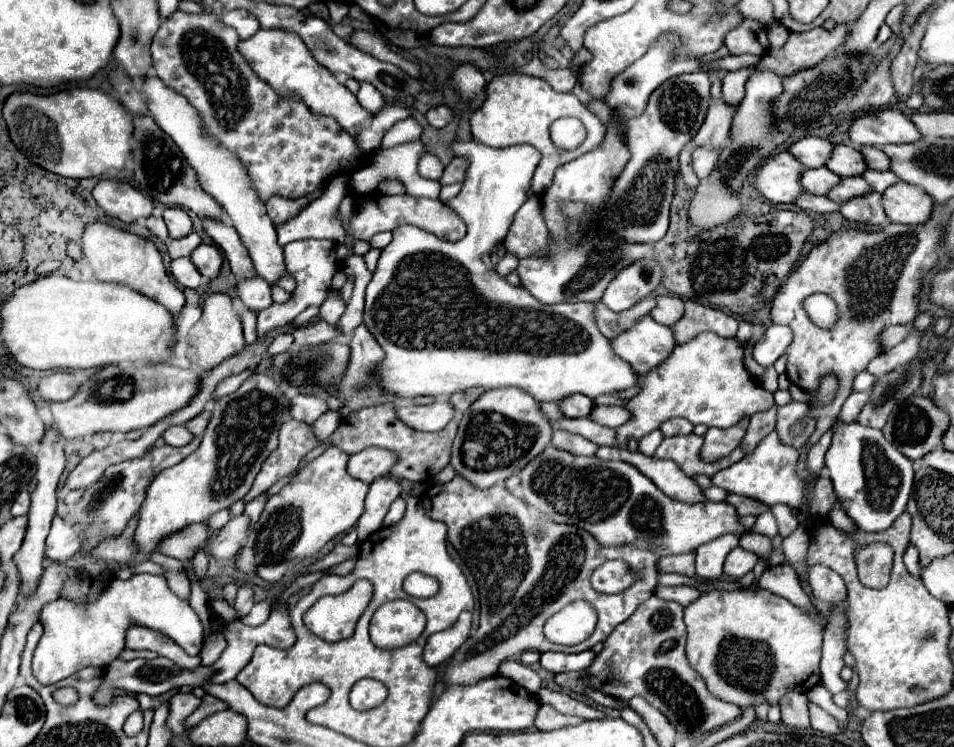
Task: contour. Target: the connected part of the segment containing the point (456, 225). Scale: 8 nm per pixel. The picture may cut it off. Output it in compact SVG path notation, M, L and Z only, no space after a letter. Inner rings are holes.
M372 194L370 196L352 196L352 214L348 220L348 226L346 226L346 232L352 234L352 238L356 240L370 240L374 234L378 232L386 232L386 230L394 230L398 226L404 226L404 224L414 224L414 226L420 226L422 230L428 230L432 232L434 236L442 238L442 240L460 240L464 238L466 234L466 228L464 228L464 222L460 218L454 216L454 212L444 206L444 202L440 200L432 200L428 198L414 198L414 196L408 196L408 194L402 194L402 196L384 196L384 194Z

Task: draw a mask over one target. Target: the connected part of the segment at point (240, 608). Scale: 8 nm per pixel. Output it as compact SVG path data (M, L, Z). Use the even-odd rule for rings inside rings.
M242 584L240 586L240 590L238 590L238 596L236 596L236 600L234 600L234 608L236 608L236 612L238 612L238 618L242 618L242 616L246 616L248 612L250 612L250 608L252 608L252 604L254 604L254 598L252 598L252 586L250 584Z

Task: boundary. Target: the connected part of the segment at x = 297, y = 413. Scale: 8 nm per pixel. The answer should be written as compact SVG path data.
M294 396L292 398L292 418L294 420L314 424L328 410L330 408L328 408L326 400L318 398L318 396Z

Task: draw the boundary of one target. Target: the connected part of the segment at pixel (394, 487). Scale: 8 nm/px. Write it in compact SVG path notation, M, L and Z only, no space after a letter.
M390 474L378 476L366 494L366 512L357 523L357 543L361 544L376 530L382 527L384 516L390 508L390 502L394 502L402 492L400 480L392 478Z

